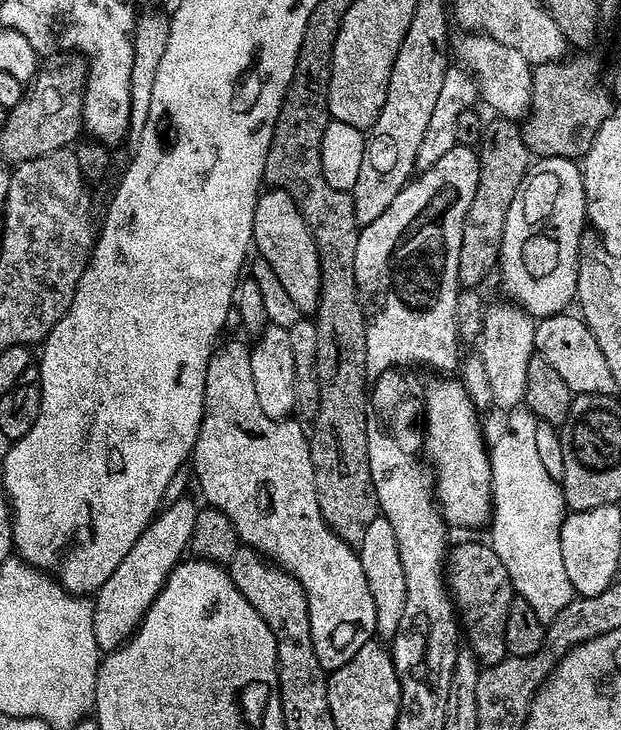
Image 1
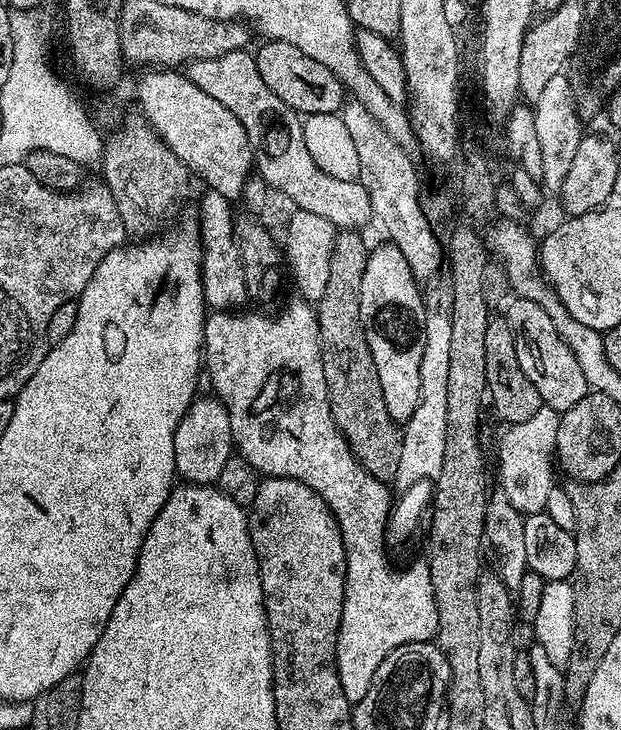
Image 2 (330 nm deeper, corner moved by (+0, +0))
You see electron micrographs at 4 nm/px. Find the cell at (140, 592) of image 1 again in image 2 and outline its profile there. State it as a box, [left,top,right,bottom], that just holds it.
[174,396,233,485]

